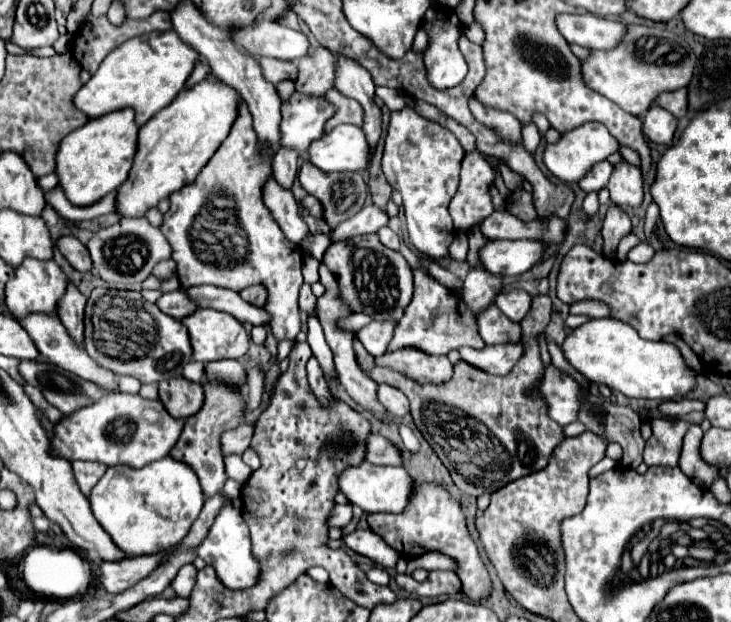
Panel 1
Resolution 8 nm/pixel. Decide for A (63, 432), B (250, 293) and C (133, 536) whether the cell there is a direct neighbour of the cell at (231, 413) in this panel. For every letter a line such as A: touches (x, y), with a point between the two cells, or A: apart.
A: touches (178, 437)
B: apart
C: touches (193, 470)

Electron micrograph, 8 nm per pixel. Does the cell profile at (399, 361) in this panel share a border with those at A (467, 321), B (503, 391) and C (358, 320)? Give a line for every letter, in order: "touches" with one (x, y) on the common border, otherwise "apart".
A: touches (418, 349)
B: touches (412, 378)
C: apart

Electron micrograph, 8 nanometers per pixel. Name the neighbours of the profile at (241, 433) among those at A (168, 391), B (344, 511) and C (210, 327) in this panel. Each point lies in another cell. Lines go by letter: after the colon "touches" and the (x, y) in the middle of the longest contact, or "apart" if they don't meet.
A: apart
B: apart
C: apart

